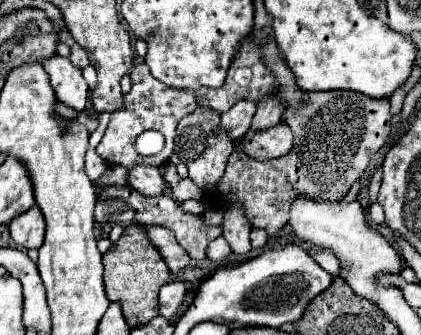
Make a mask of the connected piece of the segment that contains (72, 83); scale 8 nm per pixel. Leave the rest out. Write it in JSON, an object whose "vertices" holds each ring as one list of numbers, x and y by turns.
{"vertices":[[54,56,42,66,50,76,50,84,56,92,56,98,66,106,82,110,88,100,88,84,82,78,82,72,68,58,62,56]]}

